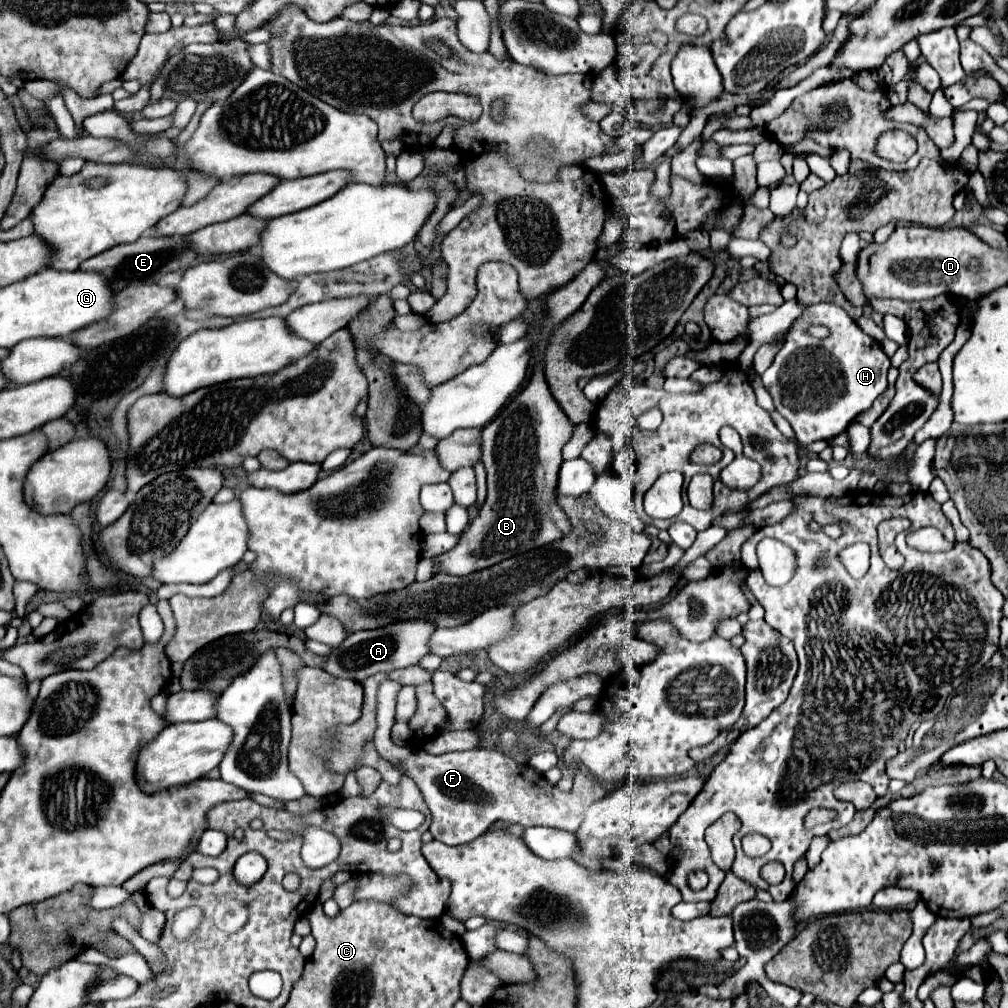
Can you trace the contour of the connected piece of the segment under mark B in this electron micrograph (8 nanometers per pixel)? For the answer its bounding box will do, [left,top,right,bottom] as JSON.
[436,366,574,576]

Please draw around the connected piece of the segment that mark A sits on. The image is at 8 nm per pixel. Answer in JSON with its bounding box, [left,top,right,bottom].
[322,620,434,682]

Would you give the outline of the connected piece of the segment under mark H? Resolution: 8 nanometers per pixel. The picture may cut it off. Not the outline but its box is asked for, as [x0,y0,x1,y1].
[762,304,890,444]

